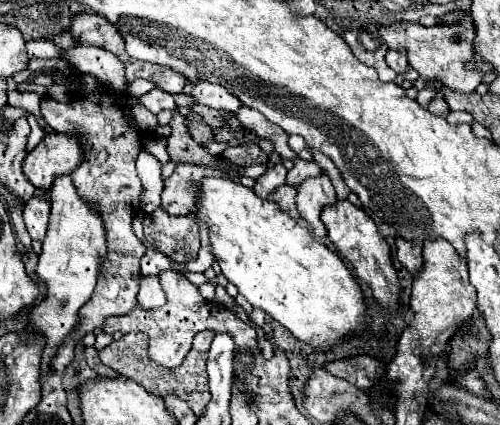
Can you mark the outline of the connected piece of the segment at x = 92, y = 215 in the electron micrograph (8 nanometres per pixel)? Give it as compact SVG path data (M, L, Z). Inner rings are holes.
M58 175L54 185L50 187L50 227L46 239L42 241L42 253L36 267L38 277L46 283L46 299L30 313L30 327L26 333L40 333L46 335L48 343L42 353L42 377L50 373L50 359L54 349L74 331L78 323L78 309L90 299L94 293L100 259L106 253L106 231L104 221L94 203L84 201L74 187L70 175Z

